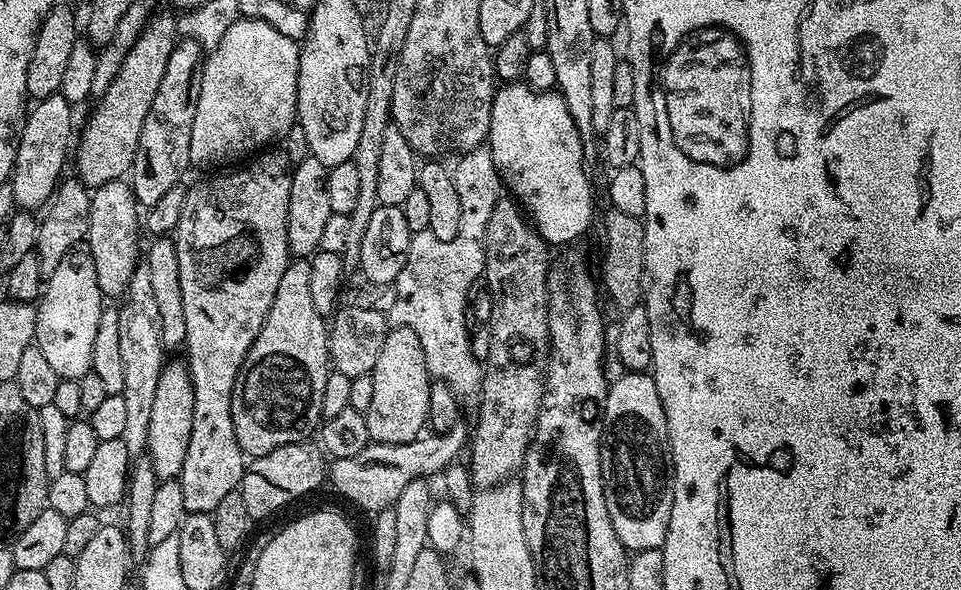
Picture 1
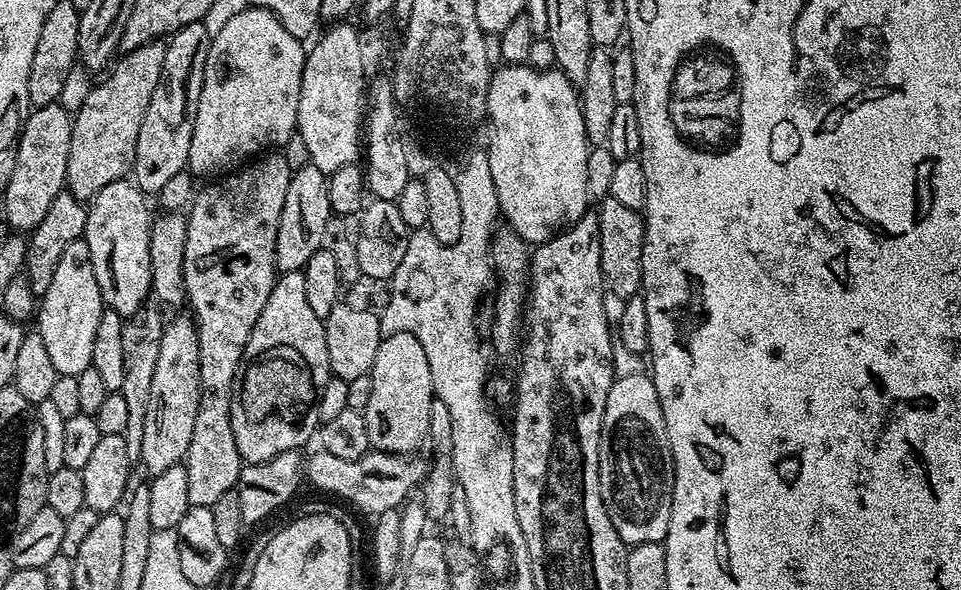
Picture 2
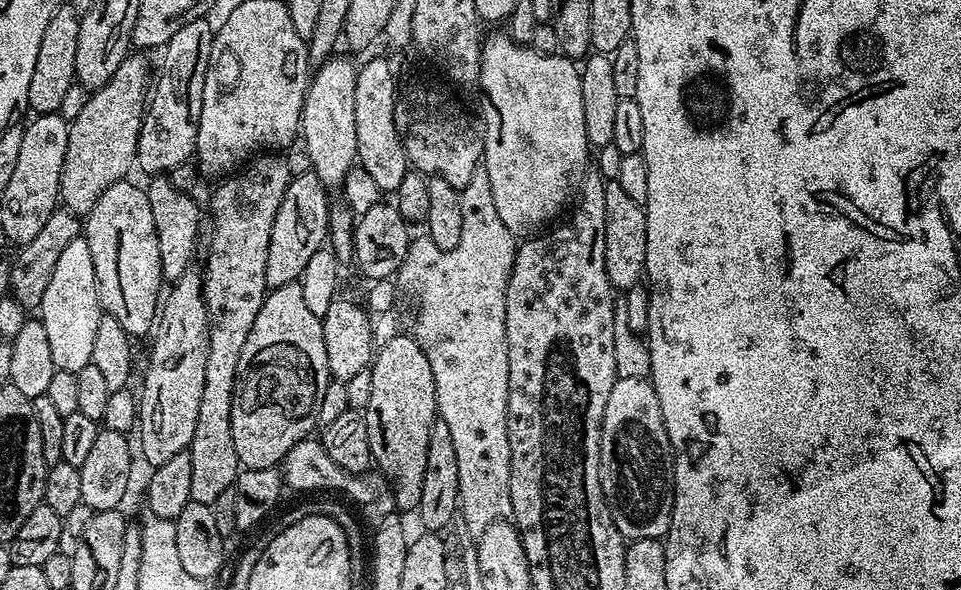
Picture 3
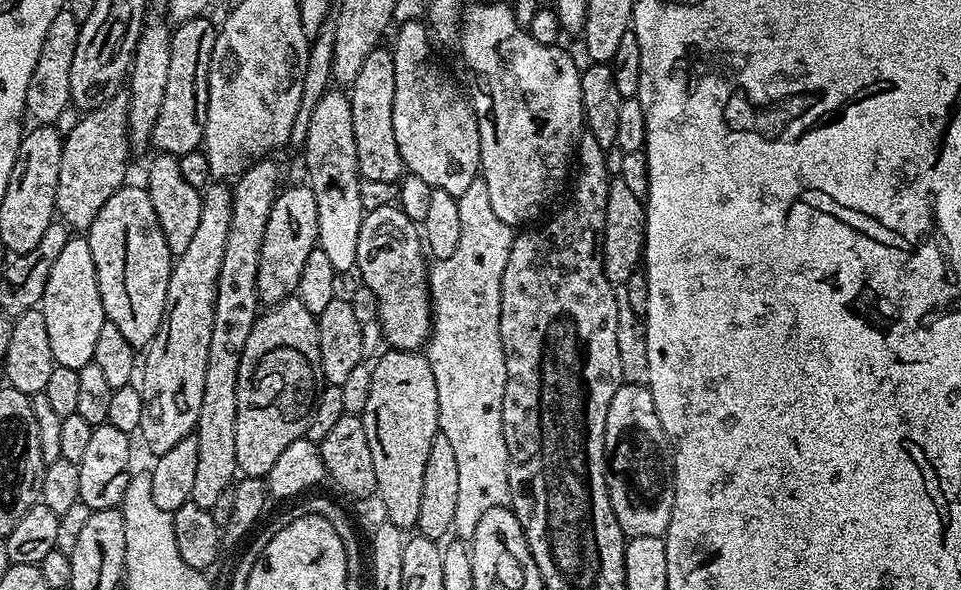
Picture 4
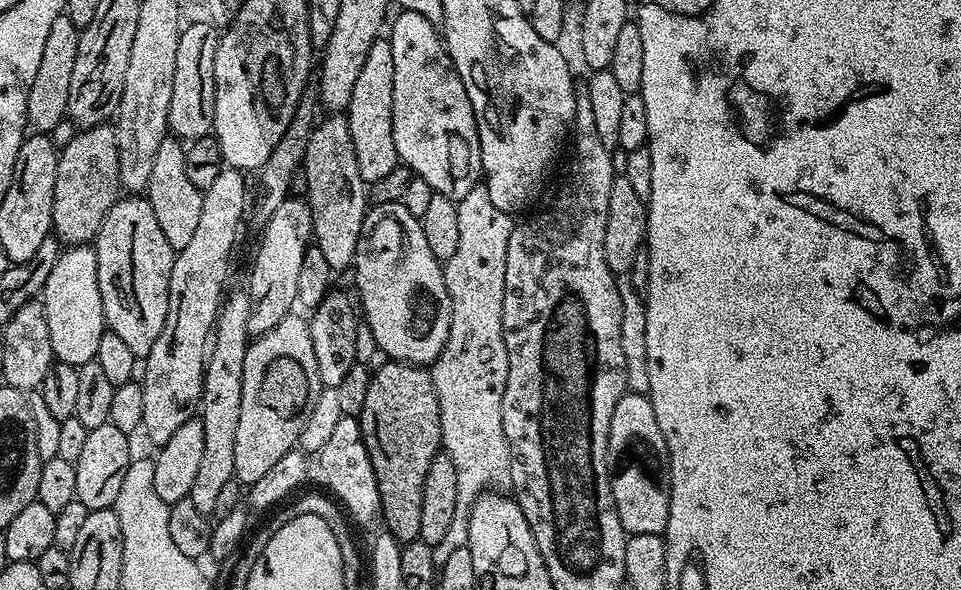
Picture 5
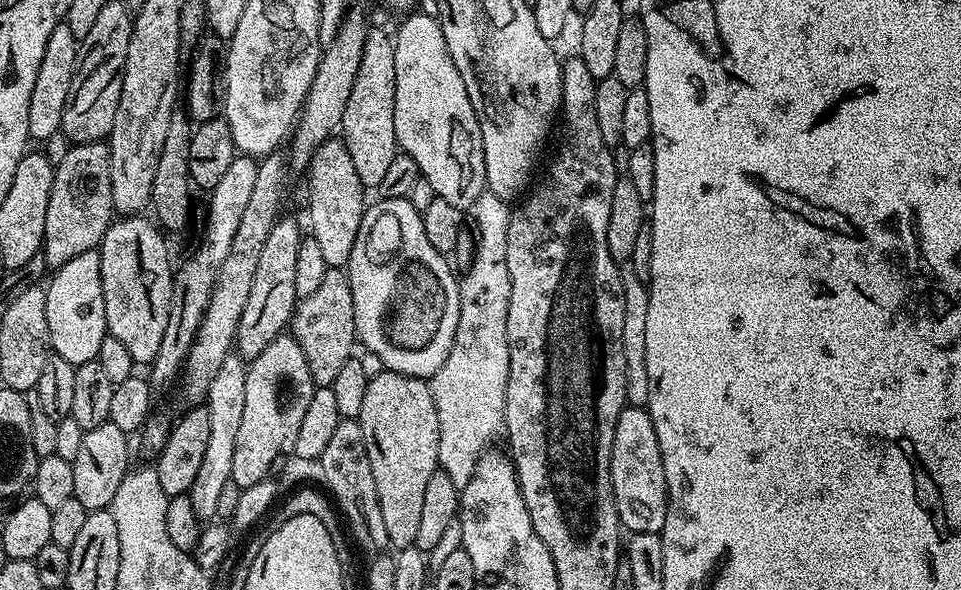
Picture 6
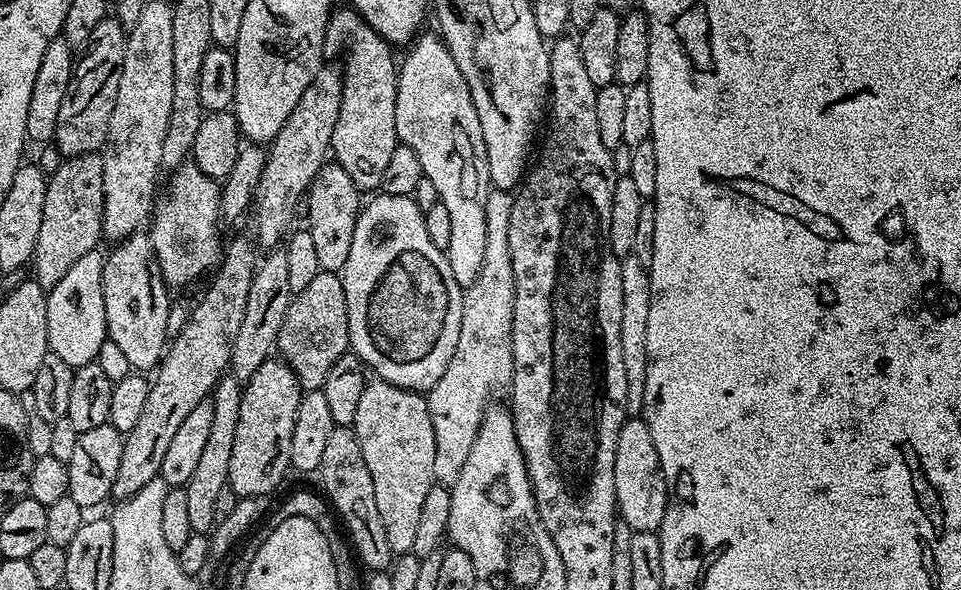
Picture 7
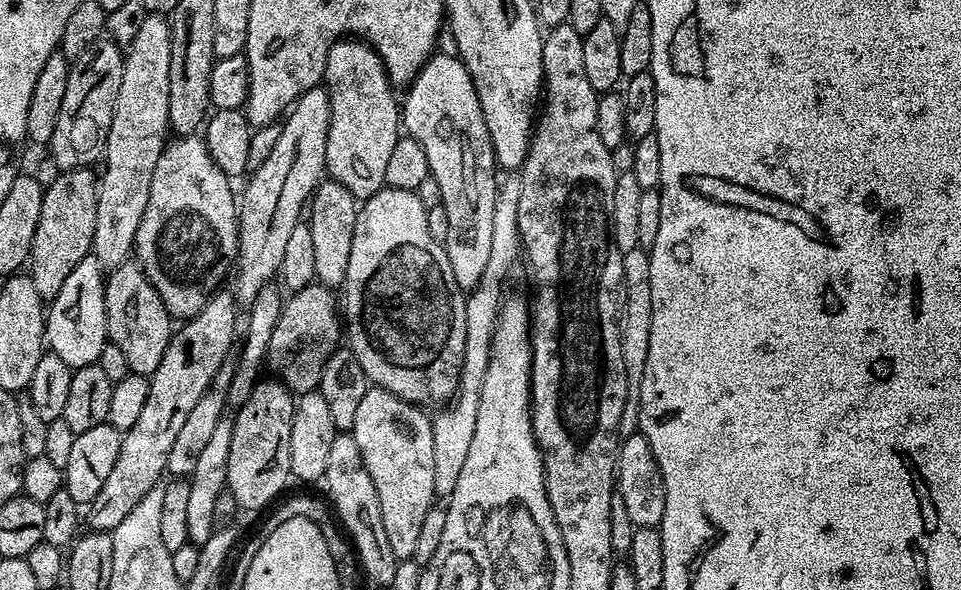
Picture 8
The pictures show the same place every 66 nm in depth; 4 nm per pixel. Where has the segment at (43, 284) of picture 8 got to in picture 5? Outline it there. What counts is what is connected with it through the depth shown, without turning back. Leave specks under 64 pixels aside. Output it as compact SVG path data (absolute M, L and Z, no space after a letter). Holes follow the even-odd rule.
M111 123L77 131L73 141L58 152L58 174L54 178L52 232L61 245L75 246L95 241L98 230L122 187L119 180L118 142Z

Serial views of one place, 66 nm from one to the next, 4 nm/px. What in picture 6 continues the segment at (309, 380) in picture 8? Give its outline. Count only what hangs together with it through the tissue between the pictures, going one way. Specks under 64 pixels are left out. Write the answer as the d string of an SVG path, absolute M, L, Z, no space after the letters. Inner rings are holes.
M328 267L326 278L322 278L322 286L318 286L314 294L299 297L296 310L292 313L290 334L298 342L306 358L306 366L310 366L312 383L317 388L330 388L338 370L353 359L355 352L352 351L358 348L354 294L350 294L350 282L344 268Z

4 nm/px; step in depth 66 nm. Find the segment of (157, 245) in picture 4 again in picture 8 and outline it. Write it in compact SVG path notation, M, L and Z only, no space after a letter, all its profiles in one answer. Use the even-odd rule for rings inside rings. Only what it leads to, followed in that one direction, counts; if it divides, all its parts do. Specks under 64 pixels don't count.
M127 262L111 269L104 286L104 305L108 319L108 339L126 354L129 373L151 377L166 354L166 346L172 341L173 317L168 315L162 298L144 276L143 268Z

